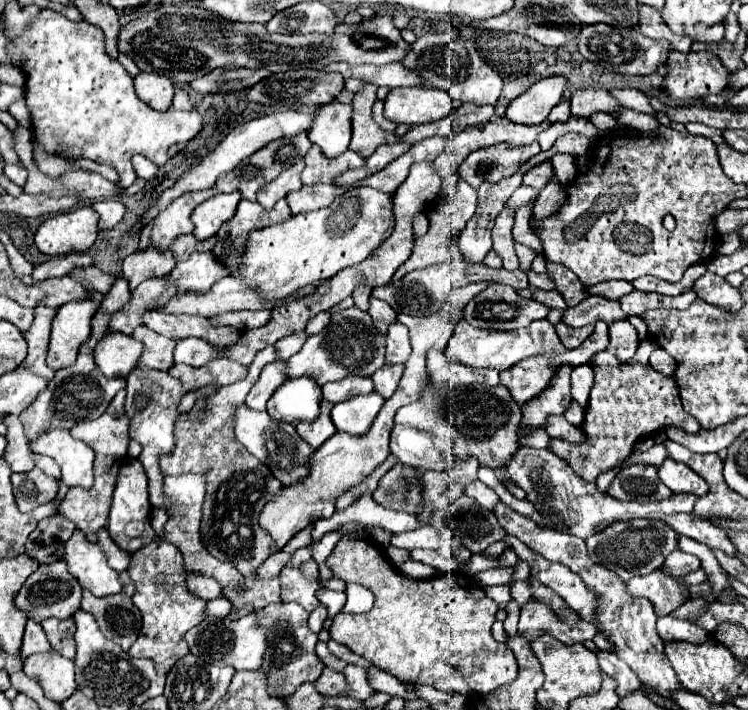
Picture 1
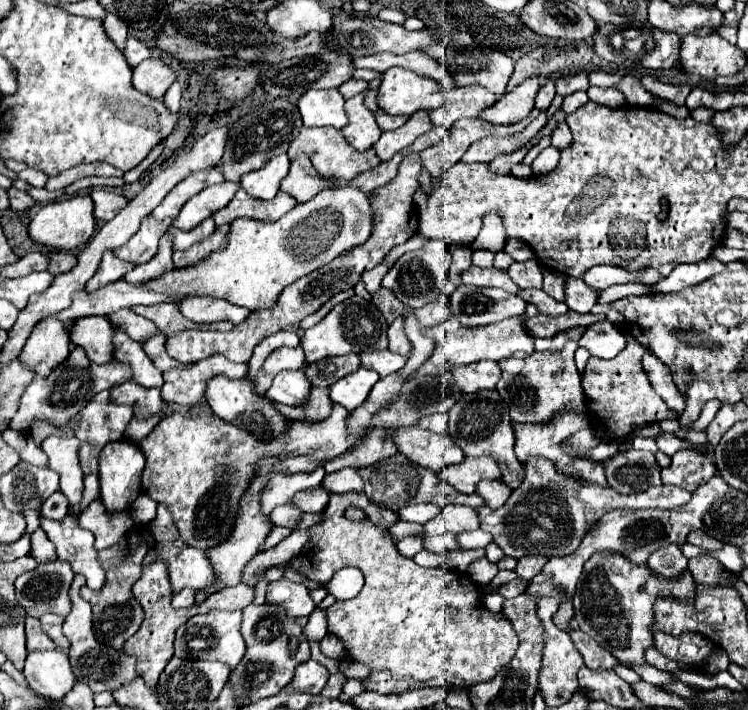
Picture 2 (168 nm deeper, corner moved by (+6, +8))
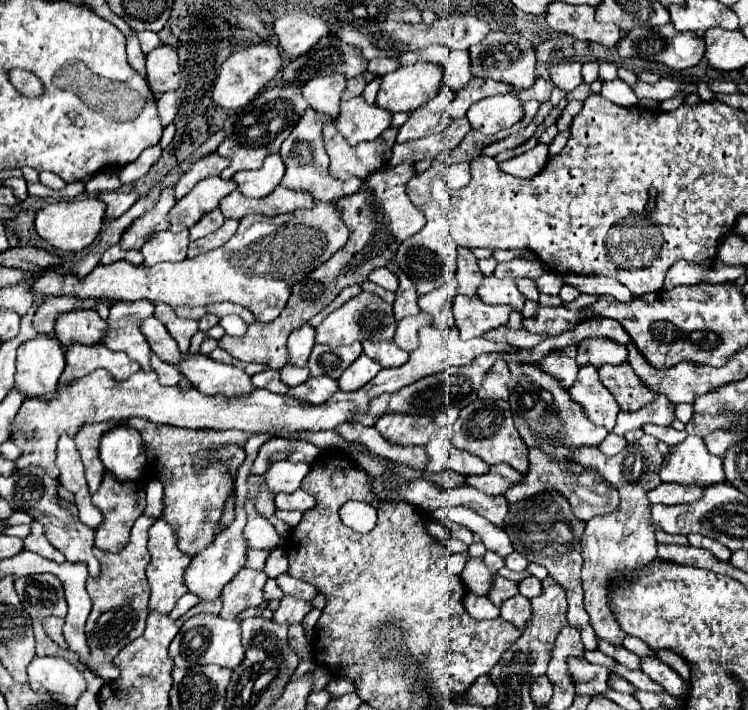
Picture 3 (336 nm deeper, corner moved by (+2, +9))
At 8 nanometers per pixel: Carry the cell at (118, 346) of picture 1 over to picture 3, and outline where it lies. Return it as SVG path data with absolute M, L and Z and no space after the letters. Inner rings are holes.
M71 310L69 314L63 314L55 322L55 336L61 344L69 346L75 342L81 344L99 344L107 332L107 322L97 314L97 310Z

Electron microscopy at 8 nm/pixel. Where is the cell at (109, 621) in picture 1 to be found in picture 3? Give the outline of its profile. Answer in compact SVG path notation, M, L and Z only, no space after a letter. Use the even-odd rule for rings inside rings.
M139 516L135 520L135 526L131 528L131 540L129 544L119 550L117 554L103 552L95 548L95 556L101 562L101 574L97 578L87 578L87 592L93 600L93 610L85 624L85 636L91 650L87 666L95 668L97 676L101 676L105 682L115 680L119 676L119 670L111 664L115 654L135 638L139 638L145 630L147 620L147 602L149 602L149 584L145 576L145 568L149 564L149 552L147 552L147 530L155 522L155 518Z

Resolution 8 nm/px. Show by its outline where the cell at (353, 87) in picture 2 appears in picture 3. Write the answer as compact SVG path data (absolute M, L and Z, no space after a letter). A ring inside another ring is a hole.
M353 76L353 78L349 78L347 80L347 88L343 90L343 100L349 100L349 98L353 98L353 96L359 96L361 92L363 92L363 88L365 88L365 78L363 76Z

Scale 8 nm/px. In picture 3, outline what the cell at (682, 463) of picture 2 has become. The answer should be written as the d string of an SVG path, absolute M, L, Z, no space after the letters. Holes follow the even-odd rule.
M687 436L683 442L675 444L673 450L664 442L658 443L662 455L667 455L667 462L661 466L661 482L677 484L699 484L713 486L715 482L725 482L723 460L713 456L703 438Z

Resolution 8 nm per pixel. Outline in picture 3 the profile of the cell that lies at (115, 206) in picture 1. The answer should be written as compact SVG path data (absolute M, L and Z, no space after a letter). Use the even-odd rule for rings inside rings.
M103 192L99 198L107 204L105 216L107 216L109 220L115 220L115 218L119 218L123 212L127 212L129 206L133 206L139 196L137 196L135 192Z

